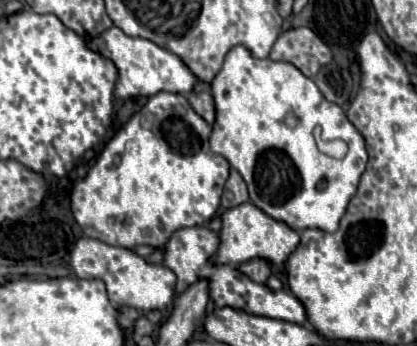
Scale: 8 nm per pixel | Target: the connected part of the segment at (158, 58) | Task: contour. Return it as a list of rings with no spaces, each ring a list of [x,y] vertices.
[[[111,26],[111,28],[107,28],[107,32],[99,34],[95,40],[89,40],[87,48],[95,50],[101,40],[107,42],[107,50],[103,52],[103,56],[109,58],[115,64],[117,72],[119,72],[117,82],[115,82],[115,96],[117,98],[153,96],[153,94],[157,94],[161,90],[177,92],[177,94],[187,94],[187,92],[193,90],[193,86],[197,82],[197,78],[191,74],[191,70],[175,54],[171,54],[169,50],[153,44],[151,40],[127,36],[117,26]]]

